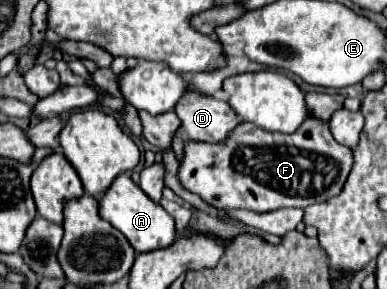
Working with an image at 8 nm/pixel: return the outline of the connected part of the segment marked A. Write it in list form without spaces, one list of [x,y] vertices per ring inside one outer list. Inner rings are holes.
[[[126,174],[122,178],[116,178],[114,186],[110,186],[110,190],[106,190],[104,198],[100,198],[98,202],[100,202],[100,216],[108,220],[112,226],[116,226],[128,238],[128,242],[136,252],[152,252],[158,248],[168,248],[178,238],[174,218],[158,202],[150,200],[140,190],[140,186],[134,184]]]

